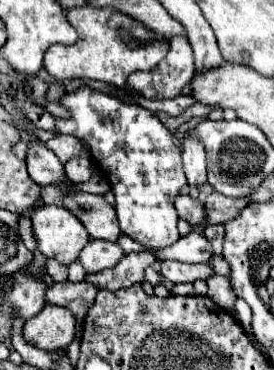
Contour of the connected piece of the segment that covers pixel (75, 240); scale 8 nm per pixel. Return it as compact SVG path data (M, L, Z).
M36 206L30 220L38 250L64 266L76 262L80 250L90 240L80 220L62 206Z

